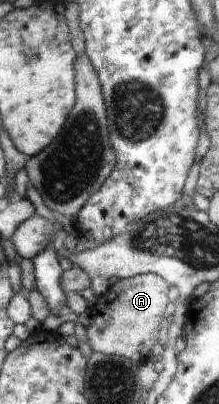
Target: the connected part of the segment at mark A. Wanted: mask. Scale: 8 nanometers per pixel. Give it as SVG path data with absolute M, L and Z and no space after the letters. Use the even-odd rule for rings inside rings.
M140 273L130 279L118 279L106 296L106 306L91 308L87 337L94 351L130 359L141 364L150 356L152 346L158 341L158 324L168 306L168 284L154 273ZM96 310L108 310L112 316L98 316ZM124 314L124 316L122 316Z

